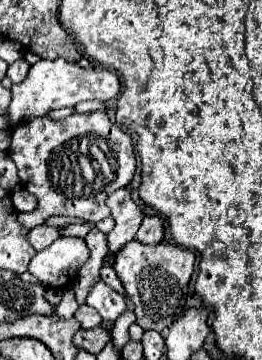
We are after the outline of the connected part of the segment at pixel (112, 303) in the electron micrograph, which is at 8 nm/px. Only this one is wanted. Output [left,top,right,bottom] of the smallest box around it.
[86,281,126,319]

